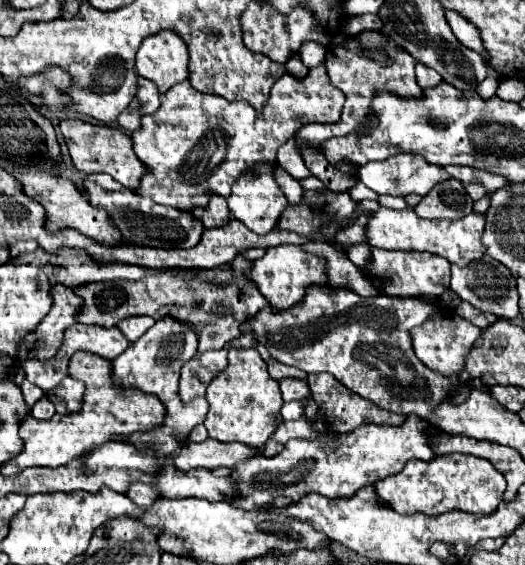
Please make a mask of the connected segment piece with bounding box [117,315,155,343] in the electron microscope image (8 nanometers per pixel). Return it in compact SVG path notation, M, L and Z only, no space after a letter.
M141 315L141 317L127 317L117 327L127 337L127 341L135 343L151 325L155 325L155 319L147 319L145 315Z

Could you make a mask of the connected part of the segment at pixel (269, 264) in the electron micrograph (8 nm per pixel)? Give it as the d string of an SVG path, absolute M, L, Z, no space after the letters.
M303 245L269 247L261 259L253 261L253 265L245 271L245 275L247 275L247 279L251 279L259 287L259 293L275 309L291 309L295 303L301 303L311 285L333 287L327 281L327 263L325 263L325 259L321 259L313 253L307 253L303 249Z

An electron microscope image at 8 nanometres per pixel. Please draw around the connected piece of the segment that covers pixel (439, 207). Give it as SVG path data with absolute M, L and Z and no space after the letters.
M457 179L439 183L427 193L415 207L415 213L423 219L461 219L473 211L473 201L465 187Z

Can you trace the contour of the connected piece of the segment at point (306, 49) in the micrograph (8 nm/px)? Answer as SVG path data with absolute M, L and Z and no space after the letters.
M305 41L299 49L299 57L303 61L305 67L317 67L325 61L325 53L327 53L327 45L317 43L317 41Z

